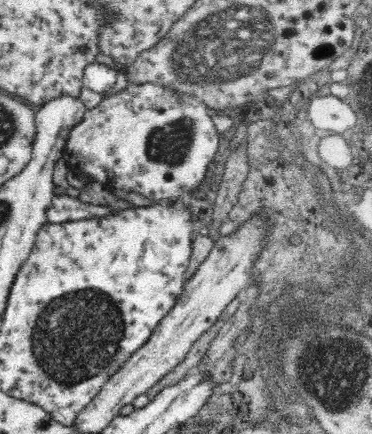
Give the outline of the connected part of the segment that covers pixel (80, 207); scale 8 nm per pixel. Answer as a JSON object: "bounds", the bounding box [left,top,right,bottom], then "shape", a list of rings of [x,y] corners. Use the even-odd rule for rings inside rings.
{"bounds":[45,193,111,225],"shape":[[[65,193],[65,195],[53,195],[51,197],[51,203],[45,211],[45,217],[47,217],[47,223],[59,225],[65,221],[83,221],[87,217],[105,215],[105,213],[111,213],[111,211],[107,211],[107,207],[89,205],[89,203],[81,201],[79,197],[69,197]]]}

